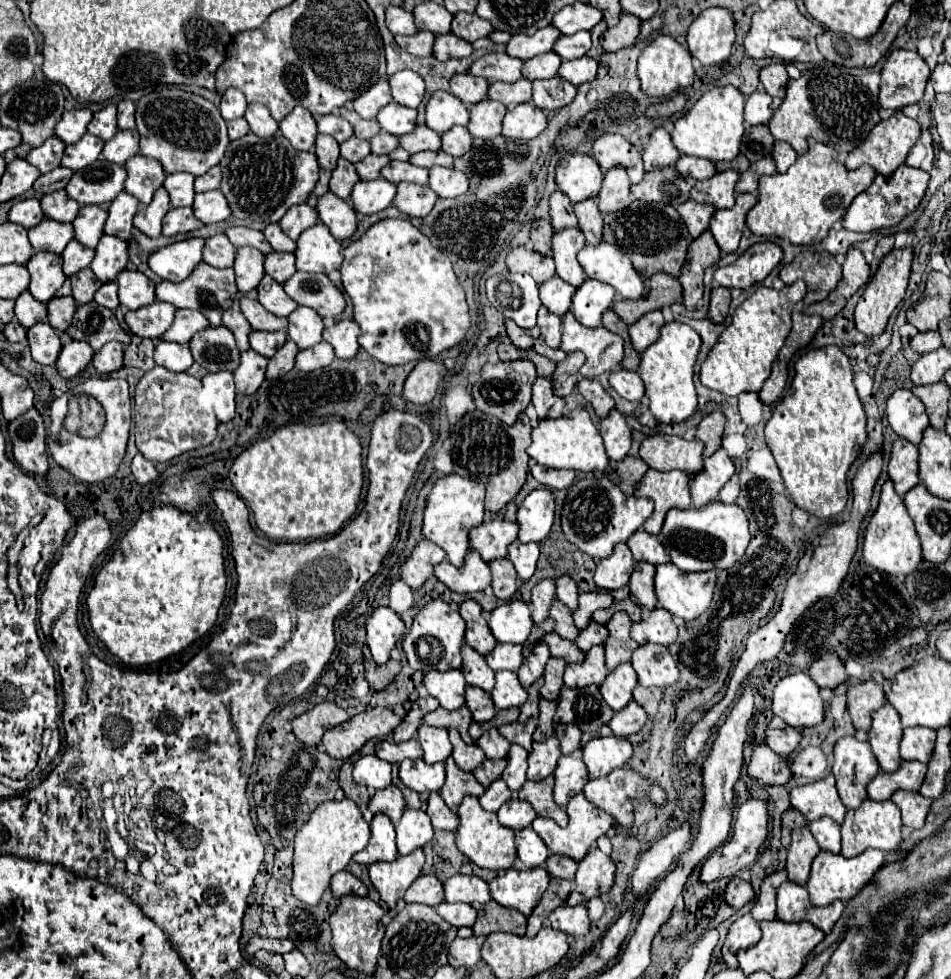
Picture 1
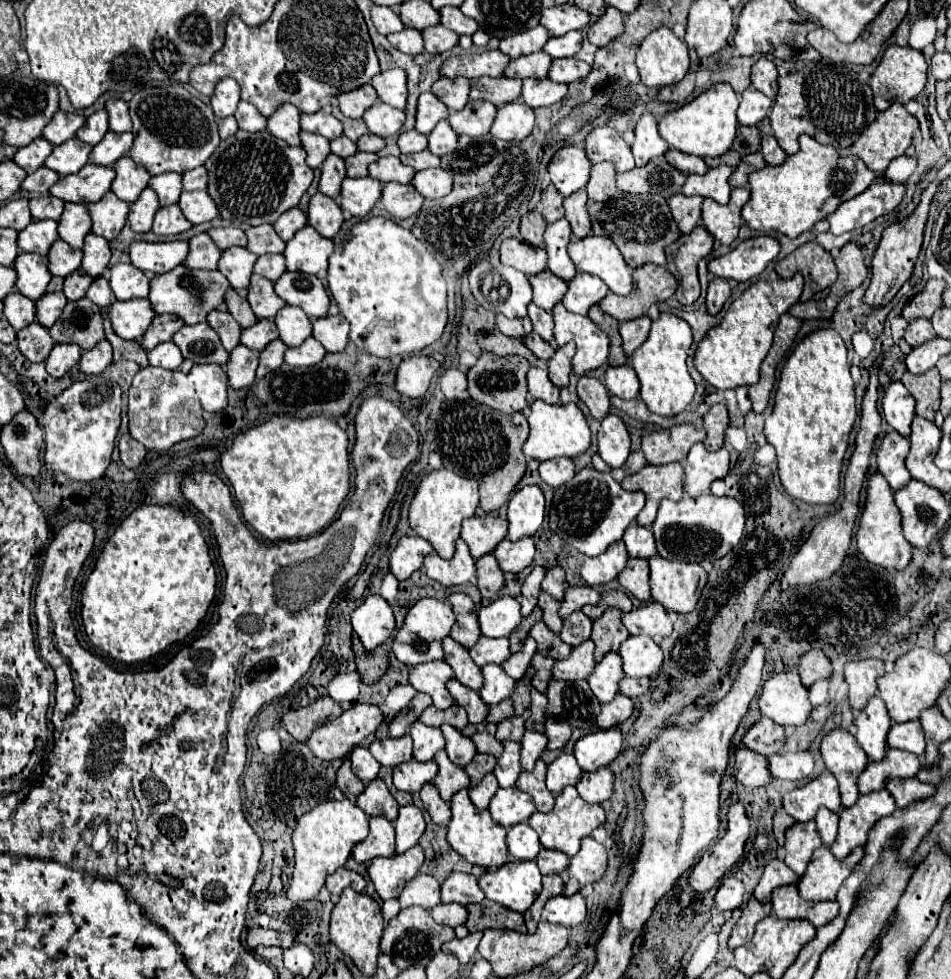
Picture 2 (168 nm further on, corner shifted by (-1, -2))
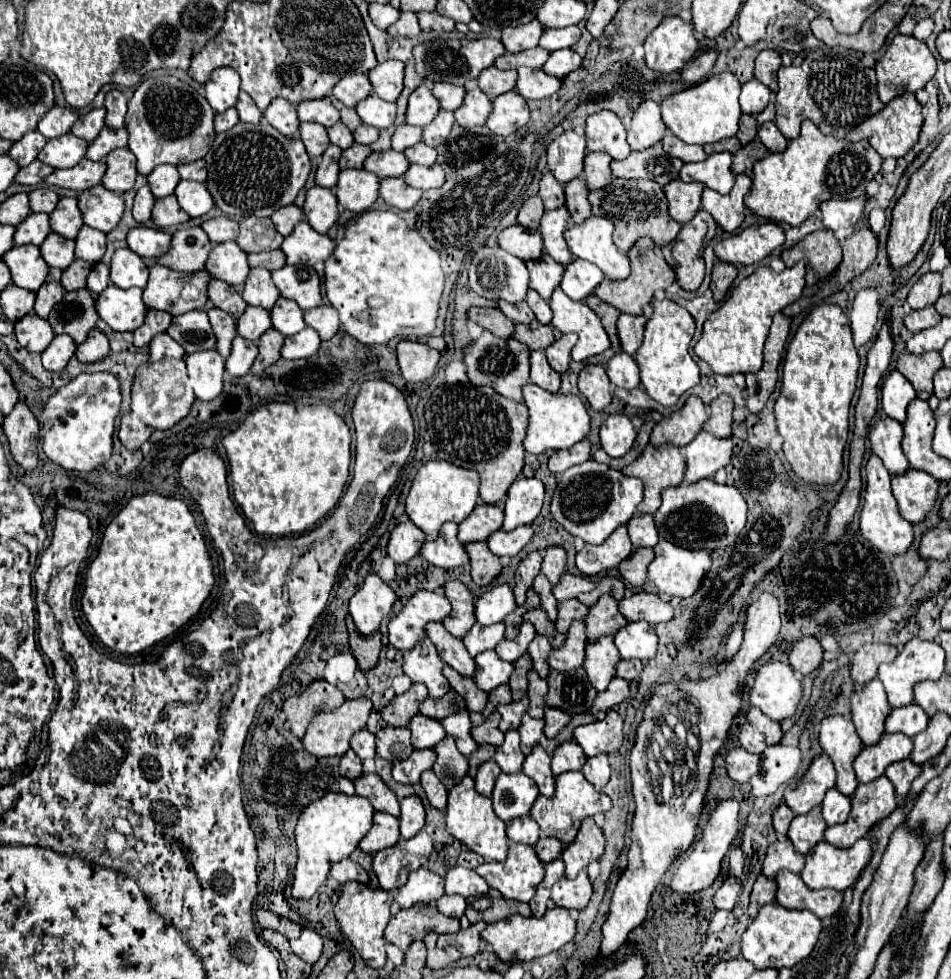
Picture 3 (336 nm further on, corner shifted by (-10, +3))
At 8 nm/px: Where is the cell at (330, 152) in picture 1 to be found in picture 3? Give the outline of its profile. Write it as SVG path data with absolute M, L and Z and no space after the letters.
M300 123L300 139L304 141L310 157L320 157L322 151L326 151L326 147L330 145L326 127L318 123Z

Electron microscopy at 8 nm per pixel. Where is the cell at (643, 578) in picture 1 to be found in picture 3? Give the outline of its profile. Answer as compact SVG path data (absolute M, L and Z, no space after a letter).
M634 549L630 553L628 559L624 559L620 565L618 565L618 571L620 575L632 583L634 587L642 587L648 579L646 571L648 571L648 563L654 559L654 551L652 549Z

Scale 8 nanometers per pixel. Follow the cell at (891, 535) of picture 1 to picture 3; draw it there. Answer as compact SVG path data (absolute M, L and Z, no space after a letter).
M870 455L868 463L866 463L866 493L864 493L864 507L860 513L860 531L864 535L864 539L868 539L876 549L880 549L886 555L904 555L912 541L914 541L914 533L912 533L912 525L906 523L906 519L902 519L900 511L898 511L898 503L892 495L892 475L888 473L888 469L884 467L884 463L876 457Z

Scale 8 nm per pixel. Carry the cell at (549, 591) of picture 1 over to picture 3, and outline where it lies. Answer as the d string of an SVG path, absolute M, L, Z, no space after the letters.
M530 553L524 561L520 561L516 569L516 585L514 585L514 595L518 605L526 603L526 591L532 587L536 575L540 573L540 565L542 565L540 553Z

